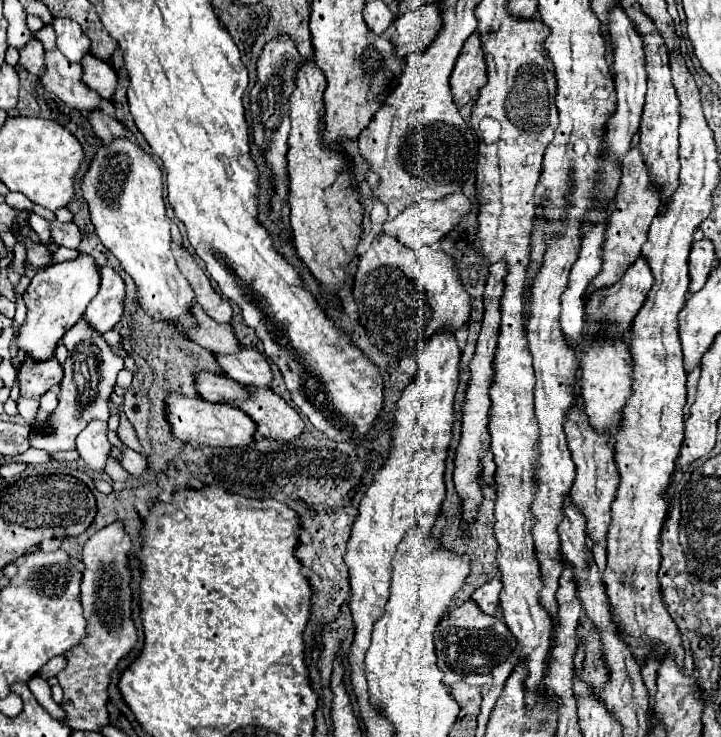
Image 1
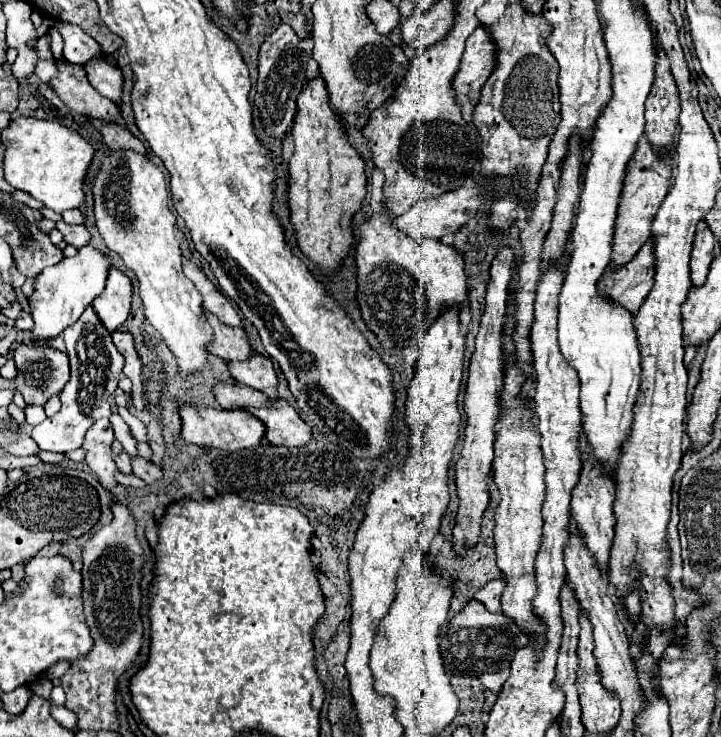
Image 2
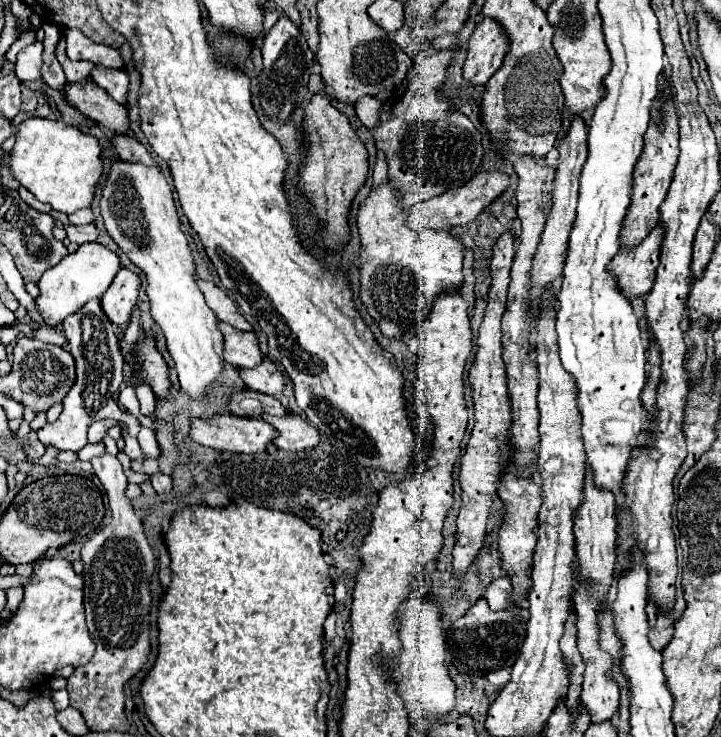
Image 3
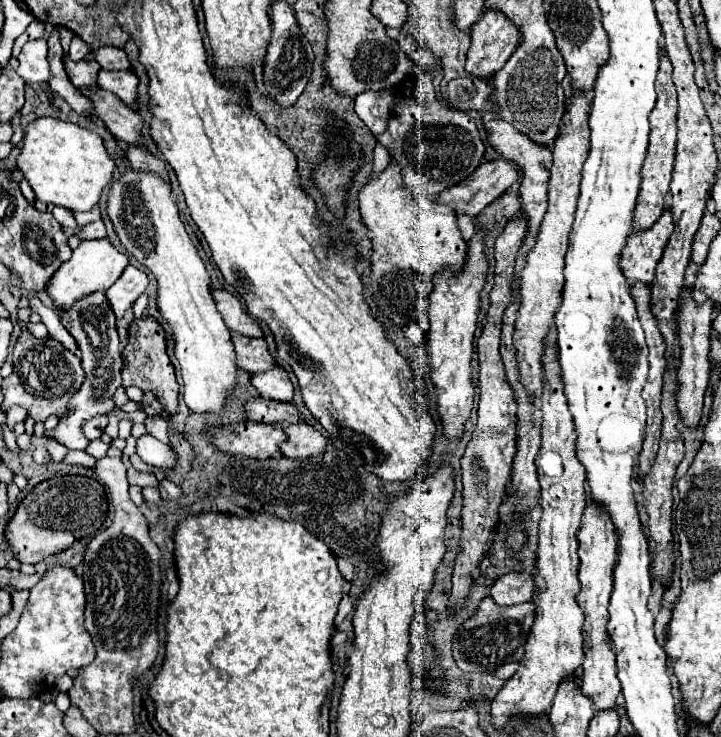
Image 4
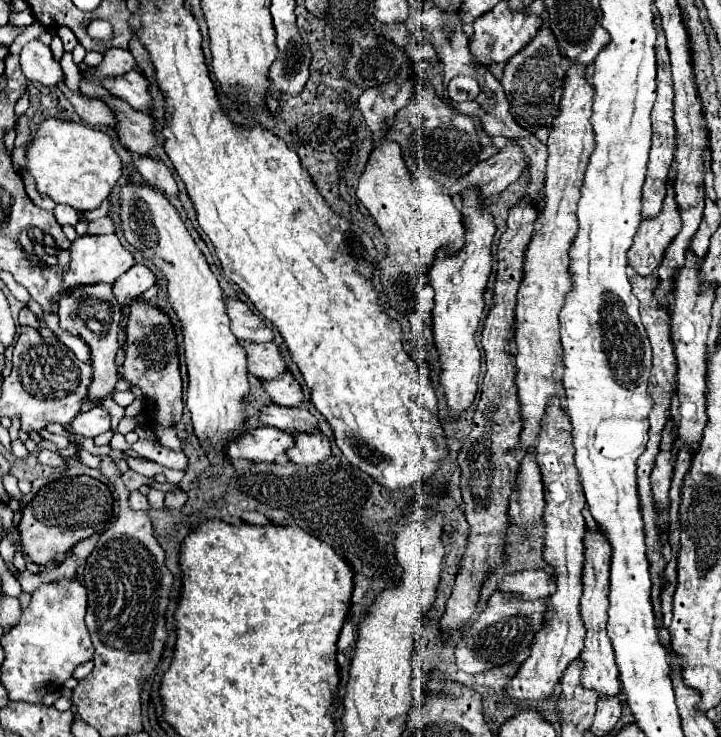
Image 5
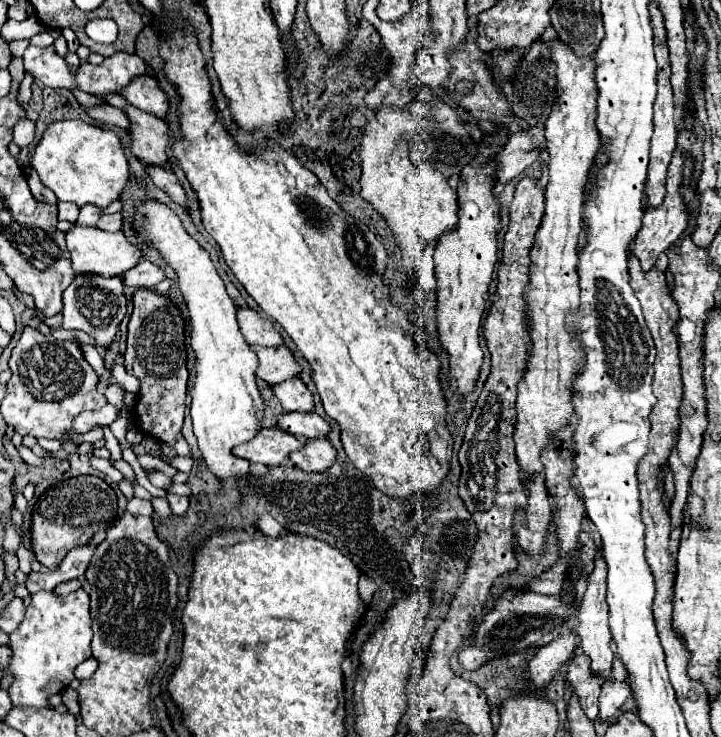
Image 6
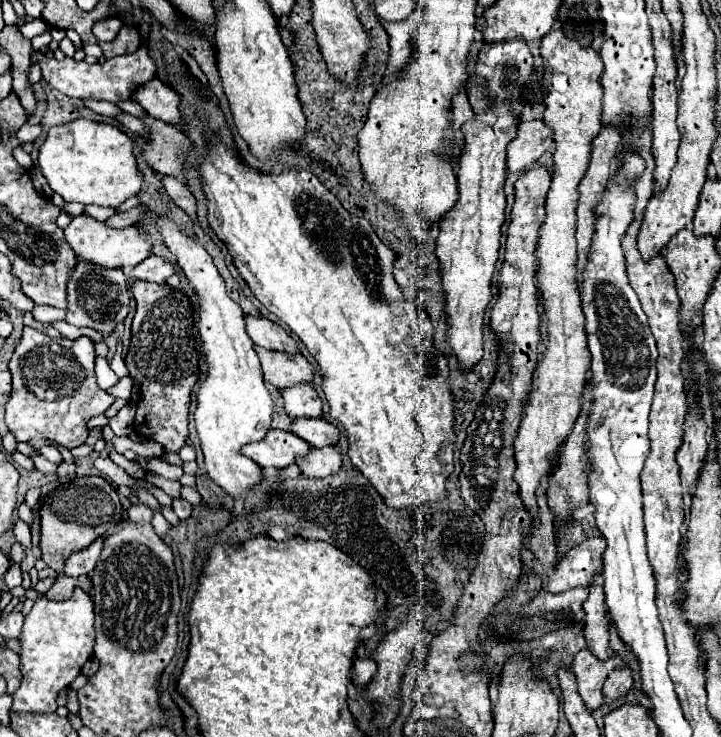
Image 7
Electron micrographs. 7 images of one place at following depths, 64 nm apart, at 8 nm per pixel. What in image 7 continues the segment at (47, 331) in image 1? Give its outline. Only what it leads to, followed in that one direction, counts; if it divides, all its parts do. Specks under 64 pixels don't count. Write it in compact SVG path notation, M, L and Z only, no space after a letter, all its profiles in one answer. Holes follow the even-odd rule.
M88 214L74 216L72 222L64 228L64 236L66 236L66 242L74 248L78 260L90 260L106 268L136 266L138 262L142 262L152 254L152 238L140 226L128 226L128 228L116 230L116 228L108 228L108 224Z

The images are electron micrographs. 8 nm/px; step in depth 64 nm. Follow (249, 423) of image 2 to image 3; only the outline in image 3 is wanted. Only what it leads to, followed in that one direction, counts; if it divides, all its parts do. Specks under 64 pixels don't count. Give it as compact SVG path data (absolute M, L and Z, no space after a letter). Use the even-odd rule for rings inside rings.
M214 416L210 420L192 420L190 436L202 446L222 452L260 454L268 452L268 446L278 432L260 418Z

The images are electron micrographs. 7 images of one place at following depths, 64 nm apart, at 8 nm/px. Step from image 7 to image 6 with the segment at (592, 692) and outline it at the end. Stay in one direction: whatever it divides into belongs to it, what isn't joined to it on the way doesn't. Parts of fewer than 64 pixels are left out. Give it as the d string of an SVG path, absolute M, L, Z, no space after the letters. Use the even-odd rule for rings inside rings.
M584 654L574 656L572 664L568 666L566 682L568 682L570 690L580 698L580 704L582 704L586 716L590 720L596 720L598 718L600 686L604 684L604 680L600 680L600 676L596 676L594 672L590 672L588 656L584 656Z

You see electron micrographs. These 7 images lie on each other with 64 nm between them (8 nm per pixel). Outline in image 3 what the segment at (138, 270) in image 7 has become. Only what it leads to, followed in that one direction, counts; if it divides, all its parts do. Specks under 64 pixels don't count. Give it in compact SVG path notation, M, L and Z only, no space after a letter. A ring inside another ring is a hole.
M122 268L110 288L102 296L102 310L114 324L128 322L128 316L138 300L140 276L128 268Z

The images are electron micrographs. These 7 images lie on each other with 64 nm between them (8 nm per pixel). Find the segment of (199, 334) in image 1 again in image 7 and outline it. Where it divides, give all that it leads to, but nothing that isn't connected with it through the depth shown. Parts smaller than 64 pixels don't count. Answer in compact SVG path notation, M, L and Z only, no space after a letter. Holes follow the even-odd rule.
M260 346L256 348L256 352L260 356L266 382L276 386L278 390L290 388L292 384L306 384L314 378L314 368L302 354L284 356L284 352L272 352Z

